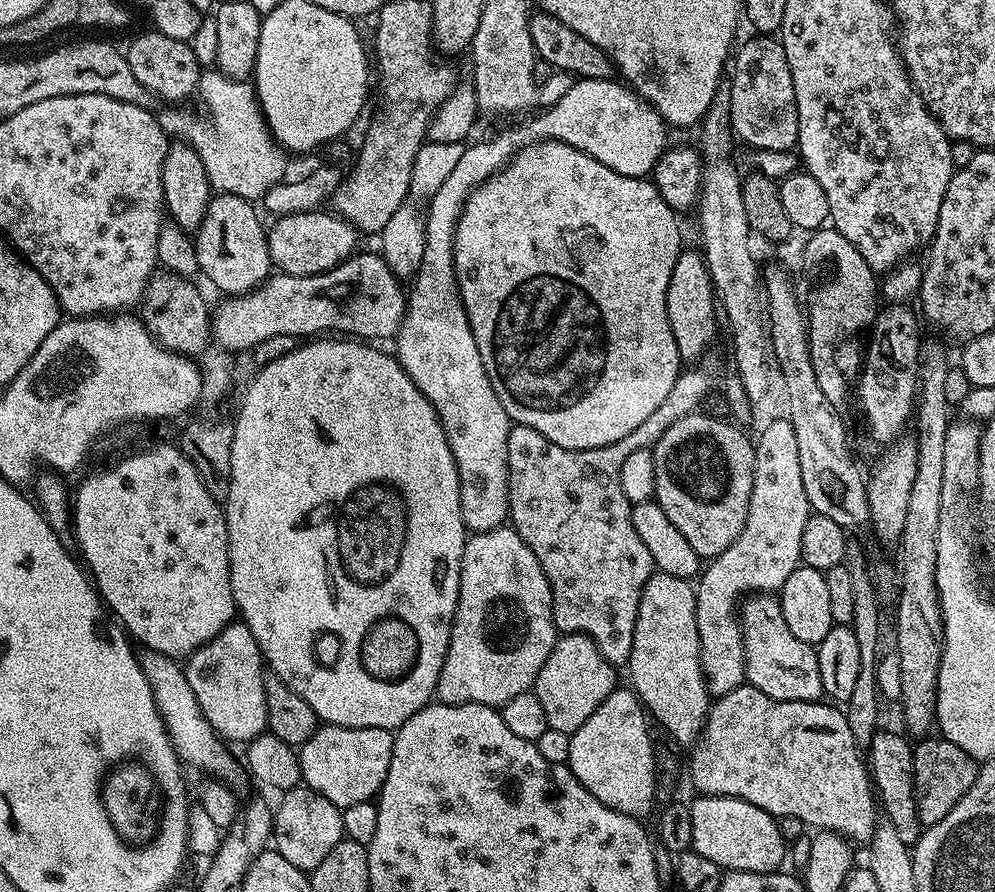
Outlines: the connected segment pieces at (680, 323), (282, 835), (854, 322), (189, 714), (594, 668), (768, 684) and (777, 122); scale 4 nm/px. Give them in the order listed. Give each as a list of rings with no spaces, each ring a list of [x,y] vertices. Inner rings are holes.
[[[681,251],[678,262],[674,262],[674,274],[670,274],[670,286],[666,286],[666,314],[670,318],[670,330],[674,330],[674,342],[678,342],[680,359],[684,362],[700,362],[704,351],[712,344],[716,336],[716,316],[718,320],[718,301],[712,291],[712,279],[708,263],[704,261],[703,251]]]
[[[307,786],[291,788],[290,791],[283,793],[279,800],[280,805],[278,803],[275,805],[272,818],[274,851],[282,854],[282,858],[286,858],[286,862],[290,862],[290,866],[298,866],[298,870],[310,874],[322,863],[322,858],[326,858],[326,854],[330,854],[330,850],[334,850],[334,846],[338,846],[338,842],[345,839],[342,811],[334,806],[334,802],[322,798],[322,794],[318,794],[313,788]]]
[[[825,226],[813,231],[807,238],[809,240],[804,248],[804,258],[808,263],[814,266],[826,262],[834,264],[831,280],[815,292],[806,312],[809,354],[812,368],[817,372],[818,366],[835,366],[833,356],[828,354],[840,348],[839,340],[844,334],[862,329],[865,331],[875,323],[880,312],[880,286],[877,275],[867,265],[866,258],[836,228]]]
[[[144,648],[138,659],[142,666],[142,674],[146,674],[146,682],[150,682],[150,690],[154,694],[160,717],[168,727],[168,735],[171,736],[181,761],[189,769],[201,768],[202,771],[209,772],[212,775],[209,777],[219,778],[224,782],[231,781],[231,776],[236,772],[236,764],[238,768],[237,757],[235,760],[228,753],[229,745],[217,736],[210,722],[206,722],[198,706],[198,698],[194,698],[194,690],[190,690],[190,682],[186,678],[184,668],[176,665],[179,663],[173,657],[155,652],[152,648]]]
[[[569,632],[556,641],[550,658],[538,670],[534,691],[542,710],[546,710],[549,728],[562,730],[569,734],[578,730],[598,706],[618,687],[617,669],[598,650],[596,643],[582,632]]]
[[[752,594],[739,605],[740,626],[744,629],[744,674],[747,683],[752,684],[762,694],[775,700],[786,702],[819,701],[824,696],[822,674],[818,674],[818,658],[816,649],[811,644],[800,641],[786,626],[786,618],[782,618],[782,606],[779,599],[772,594]]]
[[[766,34],[753,37],[739,45],[732,62],[734,72],[728,89],[733,133],[757,151],[791,151],[796,145],[798,116],[786,54],[779,39]]]

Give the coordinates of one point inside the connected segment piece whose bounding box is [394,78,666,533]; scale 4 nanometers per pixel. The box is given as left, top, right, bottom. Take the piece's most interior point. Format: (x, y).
(605, 119)

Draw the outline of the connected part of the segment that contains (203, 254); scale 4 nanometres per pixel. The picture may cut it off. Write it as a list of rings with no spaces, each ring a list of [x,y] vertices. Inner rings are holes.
[[[230,193],[213,195],[206,214],[194,233],[198,266],[218,291],[228,296],[243,296],[245,292],[263,284],[274,265],[268,249],[268,232],[260,225],[261,213],[257,205]]]

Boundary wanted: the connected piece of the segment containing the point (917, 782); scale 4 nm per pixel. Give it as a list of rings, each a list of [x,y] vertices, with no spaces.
[[[943,738],[928,739],[921,739],[912,750],[914,794],[918,806],[918,818],[924,826],[942,822],[942,818],[946,818],[946,814],[950,814],[950,810],[958,806],[966,790],[974,786],[978,771],[977,761],[973,760],[970,754],[966,754],[966,750],[958,750],[954,742]]]

